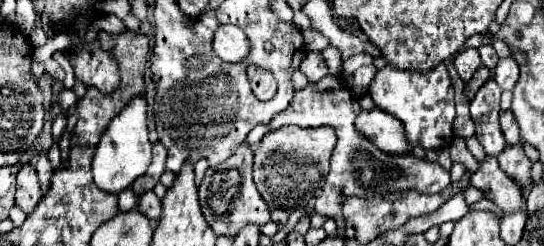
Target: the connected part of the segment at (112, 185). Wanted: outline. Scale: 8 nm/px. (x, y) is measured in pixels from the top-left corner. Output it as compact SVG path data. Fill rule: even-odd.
M146 93L142 95L134 95L122 113L118 113L110 125L106 127L106 131L102 133L102 139L98 141L98 147L94 149L94 159L92 159L92 175L94 175L94 183L108 193L120 193L126 187L130 187L134 183L136 177L140 177L142 173L146 173L148 165L150 165L150 157L152 157L152 143L148 141L148 127L146 127L146 119L148 119L148 101L146 101Z

